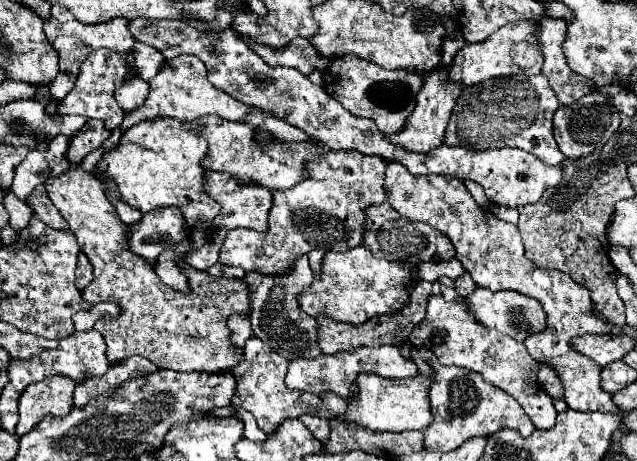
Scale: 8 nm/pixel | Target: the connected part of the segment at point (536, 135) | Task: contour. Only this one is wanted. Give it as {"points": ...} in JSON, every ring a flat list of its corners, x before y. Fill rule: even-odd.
{"points":[[543,73,533,77,509,75,501,79,489,79,477,87,465,87,461,91,445,131,445,143,455,147,473,147,479,151,519,147,537,155,543,163,557,165,565,161,565,155,561,155,553,139,551,119,557,109,557,95]]}

